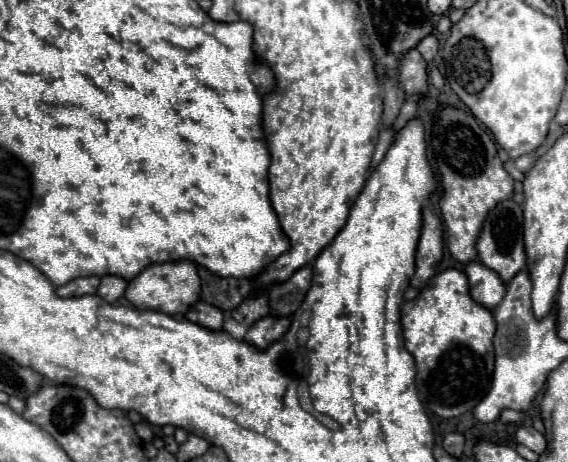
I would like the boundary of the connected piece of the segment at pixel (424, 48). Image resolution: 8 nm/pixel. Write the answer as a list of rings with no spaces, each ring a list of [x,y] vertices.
[[[432,34],[432,36],[428,36],[428,40],[422,40],[418,52],[422,54],[422,58],[426,62],[432,62],[434,56],[436,56],[436,52],[438,52],[438,38]]]

